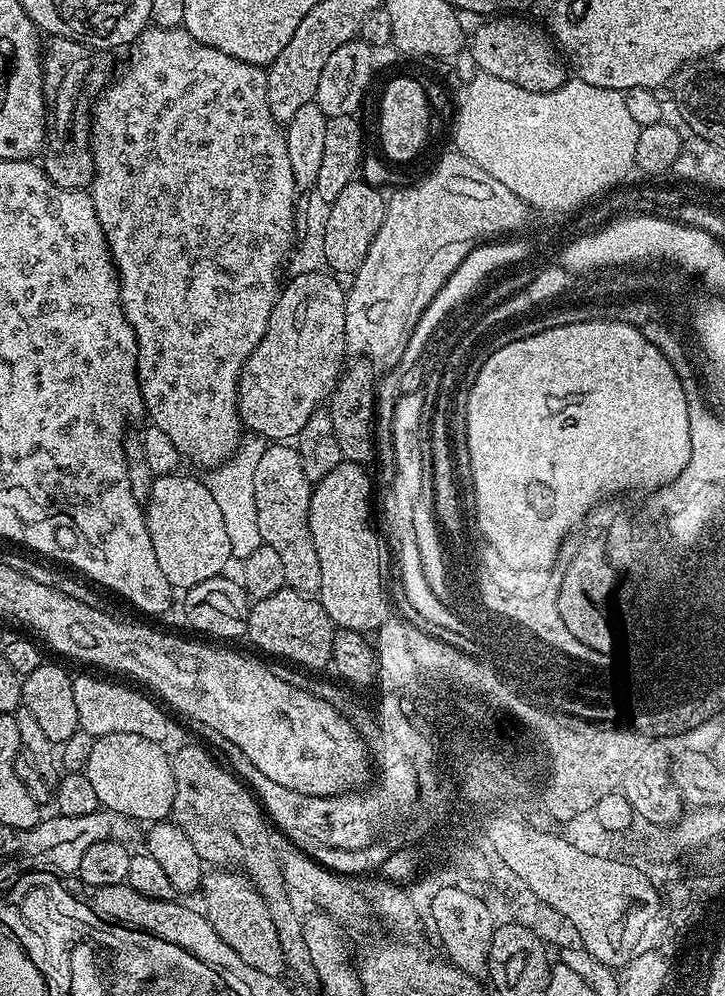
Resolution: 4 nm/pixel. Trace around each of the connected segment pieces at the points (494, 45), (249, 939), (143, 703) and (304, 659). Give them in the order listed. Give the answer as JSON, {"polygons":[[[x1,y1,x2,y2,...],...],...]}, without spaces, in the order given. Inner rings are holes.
{"polygons":[[[494,16,479,26,470,38,470,51,481,73,513,82,531,93,548,93,567,83,568,70,562,64,557,45,549,33,535,21,520,16]],[[208,870,204,873,202,911,207,916,210,926,218,930,218,938,246,962,246,966,254,966,254,970,262,970,262,974,283,977,284,954,282,942,278,942,278,930,274,930,274,918,270,918,270,910,266,910,266,902,262,894,253,886,247,876,236,870]],[[79,676,73,679,74,686,74,706,78,710,78,722,80,728,86,730,86,734,91,736,105,736,106,734,139,734,141,738,150,738,157,742,167,741,168,736,168,716,169,713,151,695,143,691,135,692,132,688,127,688,124,684,115,684,115,679,104,678,99,680,96,676]],[[284,587,269,598,255,601,248,612,247,639,274,658,300,665,305,669,328,666,332,657,336,628,320,602,292,588]]]}

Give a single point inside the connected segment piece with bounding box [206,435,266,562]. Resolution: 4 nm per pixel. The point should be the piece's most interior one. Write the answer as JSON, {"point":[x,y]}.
{"point":[232,483]}

